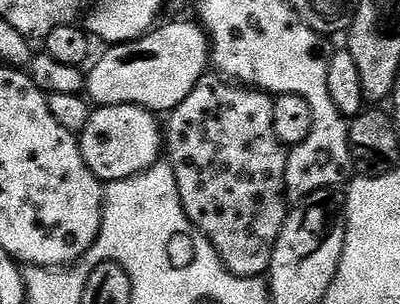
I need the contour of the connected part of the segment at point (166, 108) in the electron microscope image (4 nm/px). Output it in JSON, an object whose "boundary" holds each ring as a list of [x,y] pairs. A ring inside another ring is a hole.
{"boundary":[[[193,21],[162,25],[135,41],[104,48],[99,62],[85,73],[85,96],[92,106],[136,105],[156,115],[167,115],[197,87],[201,78],[208,76],[211,43],[203,26]]]}

